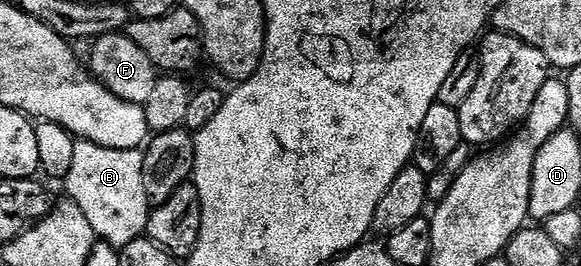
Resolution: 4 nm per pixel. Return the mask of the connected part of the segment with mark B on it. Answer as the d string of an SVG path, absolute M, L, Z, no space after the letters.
M84 140L76 142L70 171L64 178L67 198L74 201L86 216L97 238L114 248L141 238L151 215L151 203L146 197L142 178L144 155L141 150L114 150Z

